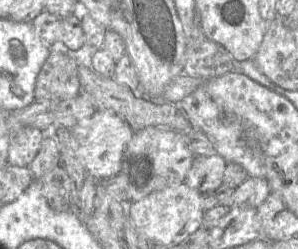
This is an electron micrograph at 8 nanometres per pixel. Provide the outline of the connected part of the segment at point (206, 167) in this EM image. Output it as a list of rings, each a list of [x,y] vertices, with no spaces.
[[[220,155],[195,156],[185,183],[200,194],[216,192],[224,183],[226,167]]]

